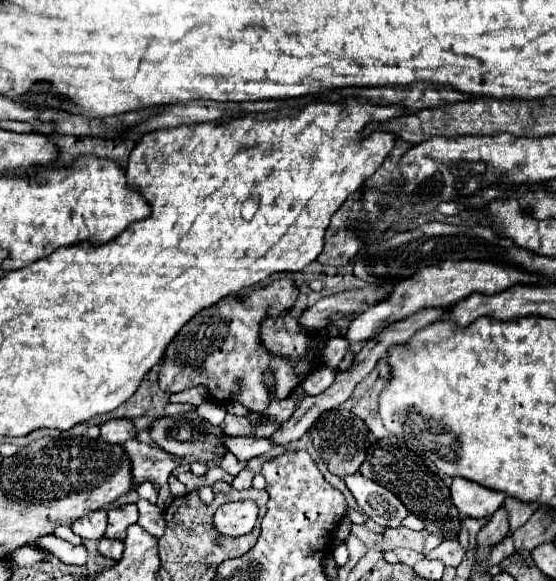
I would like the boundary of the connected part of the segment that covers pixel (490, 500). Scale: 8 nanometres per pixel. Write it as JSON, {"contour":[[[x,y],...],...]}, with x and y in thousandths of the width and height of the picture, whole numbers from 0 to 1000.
{"contour":[[[831,821],[813,824],[809,849],[813,849],[813,862],[824,873],[827,886],[853,890],[853,893],[871,893],[871,890],[888,886],[910,855],[910,849],[874,842]]]}

